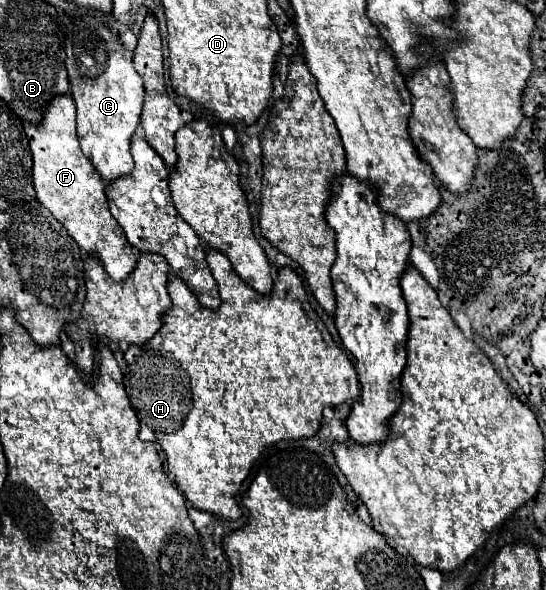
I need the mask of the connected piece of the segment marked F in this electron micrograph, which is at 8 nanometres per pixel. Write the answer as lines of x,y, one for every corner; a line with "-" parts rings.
59,96
51,100
43,122
39,126
25,124
25,134
29,138
29,148
33,154
33,186
37,200
65,226
81,250
85,250
89,256
95,256
113,280
123,282
135,270
137,256
127,242
123,228
109,212
101,176
95,172
93,164
79,148
73,98

